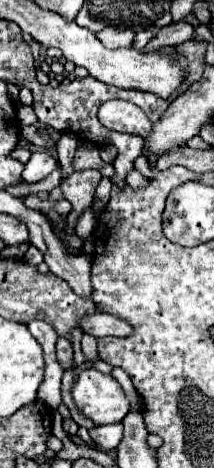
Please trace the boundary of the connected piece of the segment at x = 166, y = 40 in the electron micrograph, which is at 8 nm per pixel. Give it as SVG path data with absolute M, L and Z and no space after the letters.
M175 22L175 24L161 28L141 52L155 52L155 48L165 48L167 44L177 46L177 44L189 40L189 36L191 36L191 26L187 22Z

